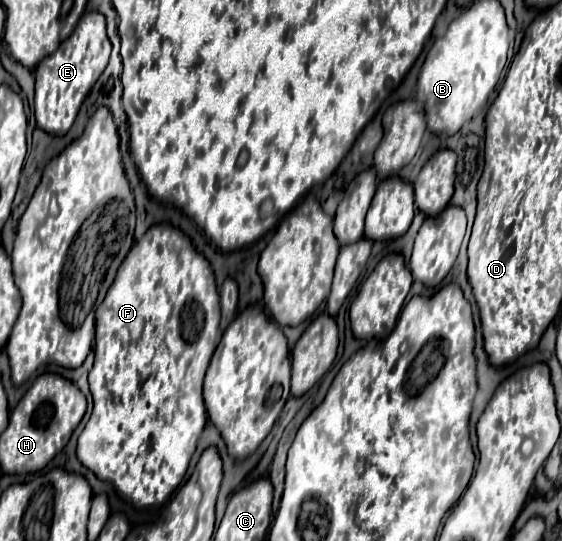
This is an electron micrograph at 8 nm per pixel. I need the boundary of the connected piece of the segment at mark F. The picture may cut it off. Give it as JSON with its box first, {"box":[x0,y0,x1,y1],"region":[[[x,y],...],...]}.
{"box":[77,222,219,506],"region":[[[163,222],[163,224],[153,224],[135,244],[133,250],[129,250],[125,262],[121,264],[121,270],[117,270],[115,280],[111,284],[111,288],[107,290],[105,300],[101,302],[101,306],[95,310],[95,326],[99,324],[99,340],[95,336],[95,364],[89,372],[89,388],[93,394],[93,412],[91,418],[87,422],[87,426],[83,428],[79,442],[77,442],[77,458],[97,474],[99,480],[107,480],[111,484],[115,484],[115,488],[119,488],[119,492],[123,496],[127,496],[131,502],[135,502],[137,506],[153,506],[153,504],[163,504],[171,492],[181,484],[189,460],[195,452],[197,440],[201,436],[201,430],[207,422],[207,412],[205,412],[205,404],[201,398],[201,386],[203,386],[203,376],[205,370],[209,366],[211,354],[219,342],[219,294],[217,294],[217,286],[215,286],[215,278],[211,272],[209,262],[205,260],[205,256],[201,252],[197,252],[191,244],[191,240],[175,226]]]}

